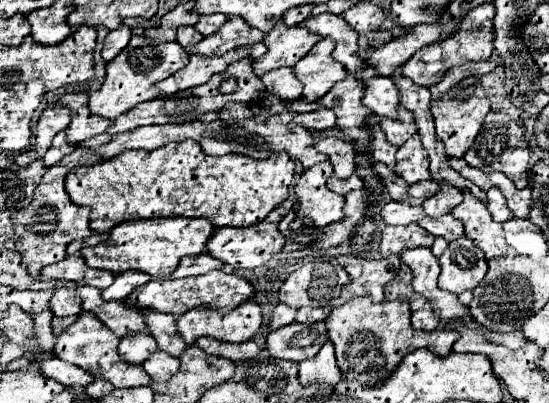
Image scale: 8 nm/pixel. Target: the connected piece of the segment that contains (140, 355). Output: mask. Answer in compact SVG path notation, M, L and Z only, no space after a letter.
M131 333L123 337L119 343L119 355L123 357L123 361L133 365L141 365L155 351L157 351L157 343L149 333Z

